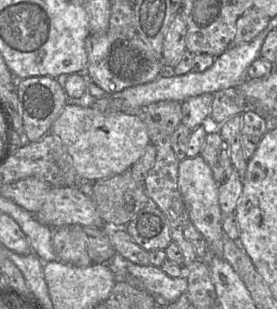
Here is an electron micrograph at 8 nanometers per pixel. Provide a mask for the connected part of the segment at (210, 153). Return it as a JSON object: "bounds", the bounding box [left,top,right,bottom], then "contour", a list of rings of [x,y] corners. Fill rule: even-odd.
{"bounds":[200,127,232,184],"contour":[[[211,127],[200,156],[206,161],[212,170],[215,181],[219,184],[228,176],[228,169],[232,165],[228,147],[216,127]]]}

